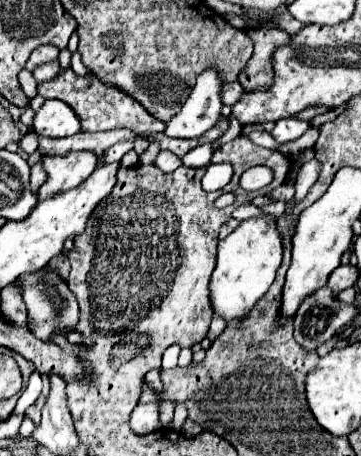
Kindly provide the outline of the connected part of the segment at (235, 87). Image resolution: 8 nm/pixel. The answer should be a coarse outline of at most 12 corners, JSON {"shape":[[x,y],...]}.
{"shape":[[236,80],[222,90],[222,102],[234,106],[244,94],[242,84]]}

